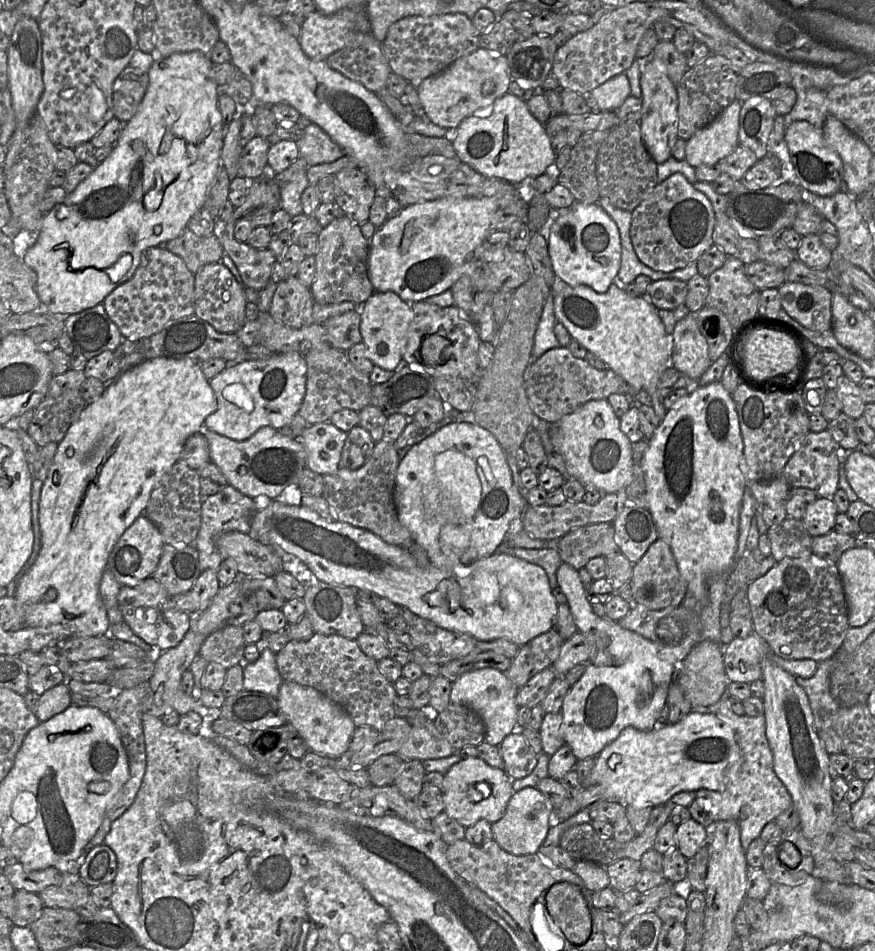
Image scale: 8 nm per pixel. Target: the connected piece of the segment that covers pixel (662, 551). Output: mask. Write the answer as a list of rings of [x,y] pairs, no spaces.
[[[657,538],[642,558],[633,564],[630,583],[632,603],[644,605],[651,610],[679,606],[686,595],[686,582],[678,570],[671,548],[660,538]]]

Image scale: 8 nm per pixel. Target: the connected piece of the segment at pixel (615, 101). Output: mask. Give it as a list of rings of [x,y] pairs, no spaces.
[[[624,72],[593,89],[585,99],[589,99],[592,110],[615,111],[630,95],[630,83]]]

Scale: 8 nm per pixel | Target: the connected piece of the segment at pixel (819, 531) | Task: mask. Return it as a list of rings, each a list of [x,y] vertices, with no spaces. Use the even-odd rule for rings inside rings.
[[[818,497],[814,502],[807,504],[801,521],[812,537],[826,535],[834,530],[838,511],[832,499]]]

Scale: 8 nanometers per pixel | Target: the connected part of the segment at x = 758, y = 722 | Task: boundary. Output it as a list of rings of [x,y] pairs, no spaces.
[[[729,695],[723,696],[717,703],[692,711],[715,714],[735,732],[742,752],[742,764],[735,778],[731,778],[724,791],[699,789],[695,792],[695,802],[709,813],[714,822],[732,820],[740,830],[741,846],[746,852],[749,845],[759,838],[764,826],[776,819],[792,805],[792,798],[773,767],[773,754],[766,736],[764,715],[750,717],[739,716],[729,707]]]

